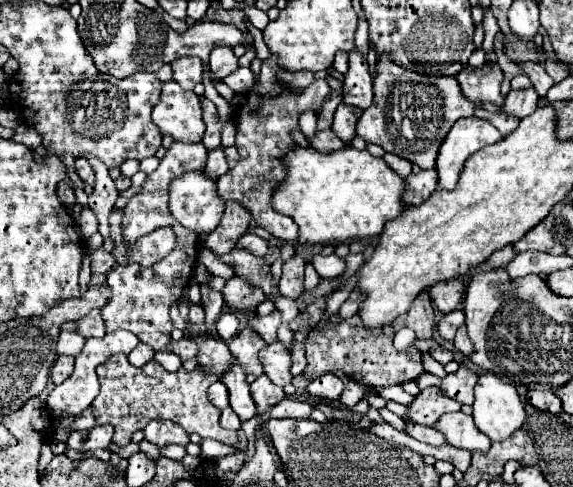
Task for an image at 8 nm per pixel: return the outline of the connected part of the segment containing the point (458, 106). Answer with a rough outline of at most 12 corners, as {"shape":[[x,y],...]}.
{"shape":[[378,58],[356,134],[436,166],[438,146],[476,106],[454,76]]}

